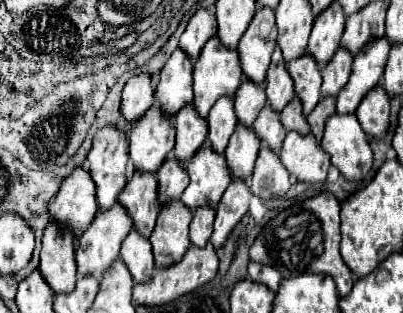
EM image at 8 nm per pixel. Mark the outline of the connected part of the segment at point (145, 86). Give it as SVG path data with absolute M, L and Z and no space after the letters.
M139 74L129 78L129 82L123 88L121 98L121 114L129 124L135 124L145 116L145 112L153 106L153 86L151 76Z

